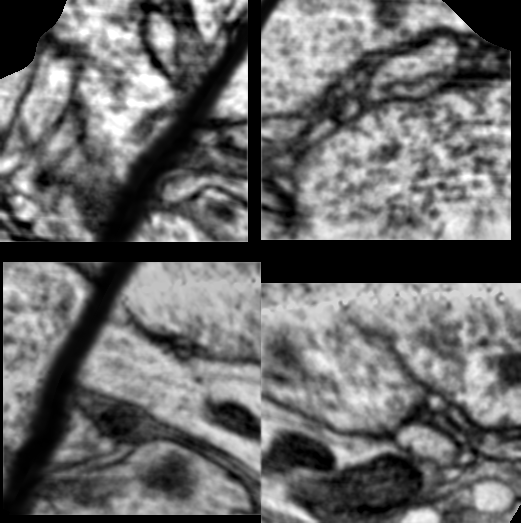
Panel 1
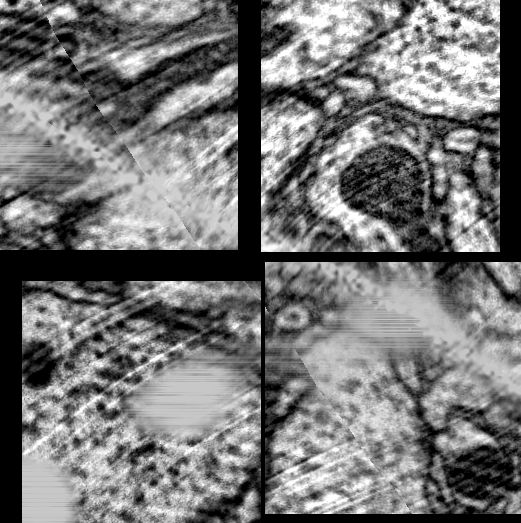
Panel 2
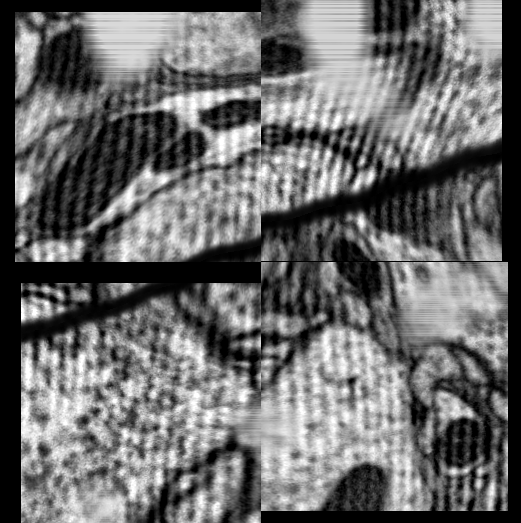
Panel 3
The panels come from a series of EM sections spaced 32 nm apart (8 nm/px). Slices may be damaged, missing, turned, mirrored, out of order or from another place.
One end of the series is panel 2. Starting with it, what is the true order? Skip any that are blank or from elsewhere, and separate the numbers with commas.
2, 3, 1

